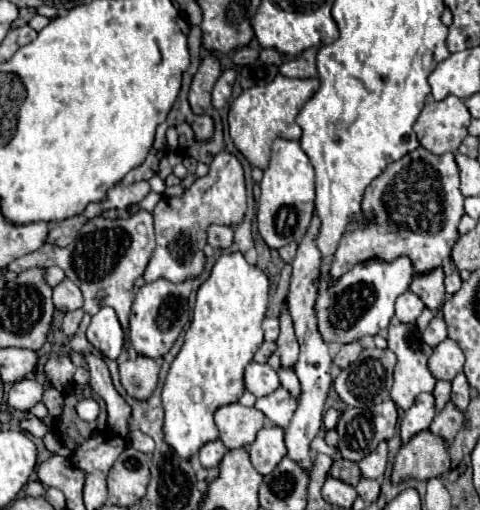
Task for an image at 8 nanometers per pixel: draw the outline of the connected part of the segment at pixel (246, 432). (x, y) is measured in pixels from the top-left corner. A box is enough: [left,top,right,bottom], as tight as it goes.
[215,402,265,450]

